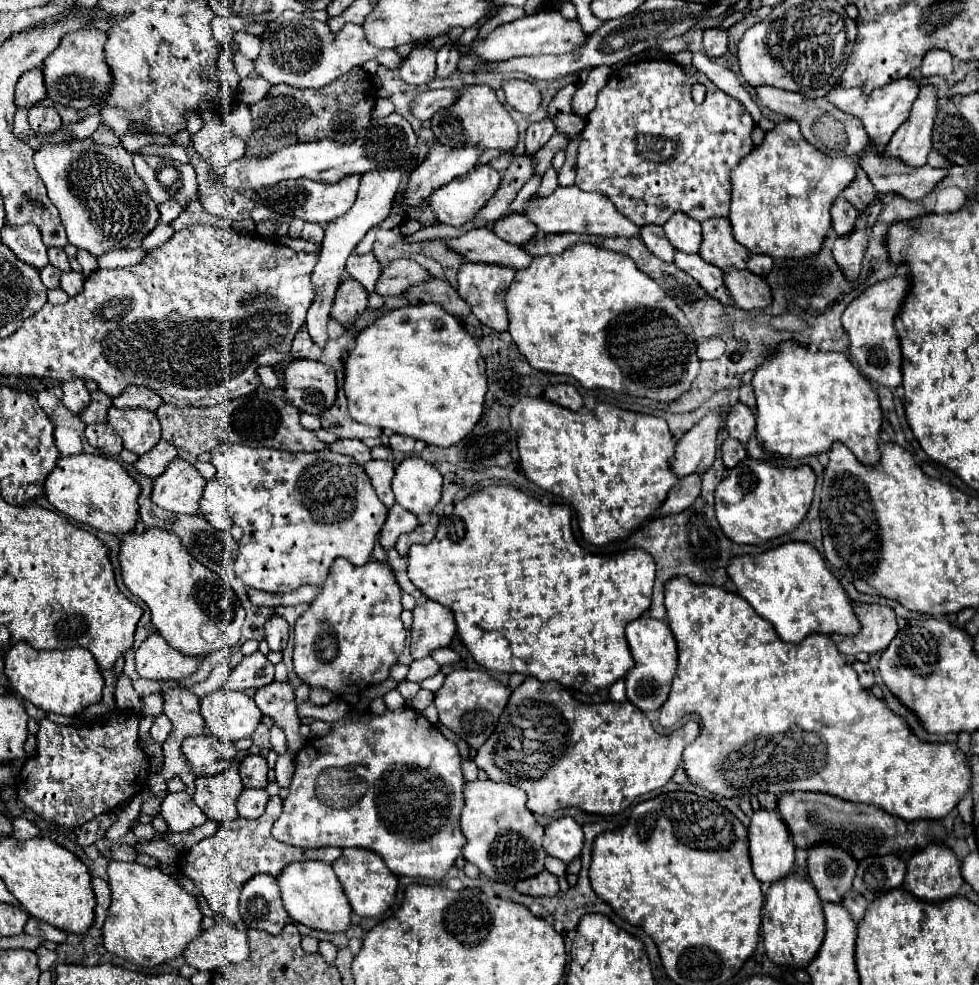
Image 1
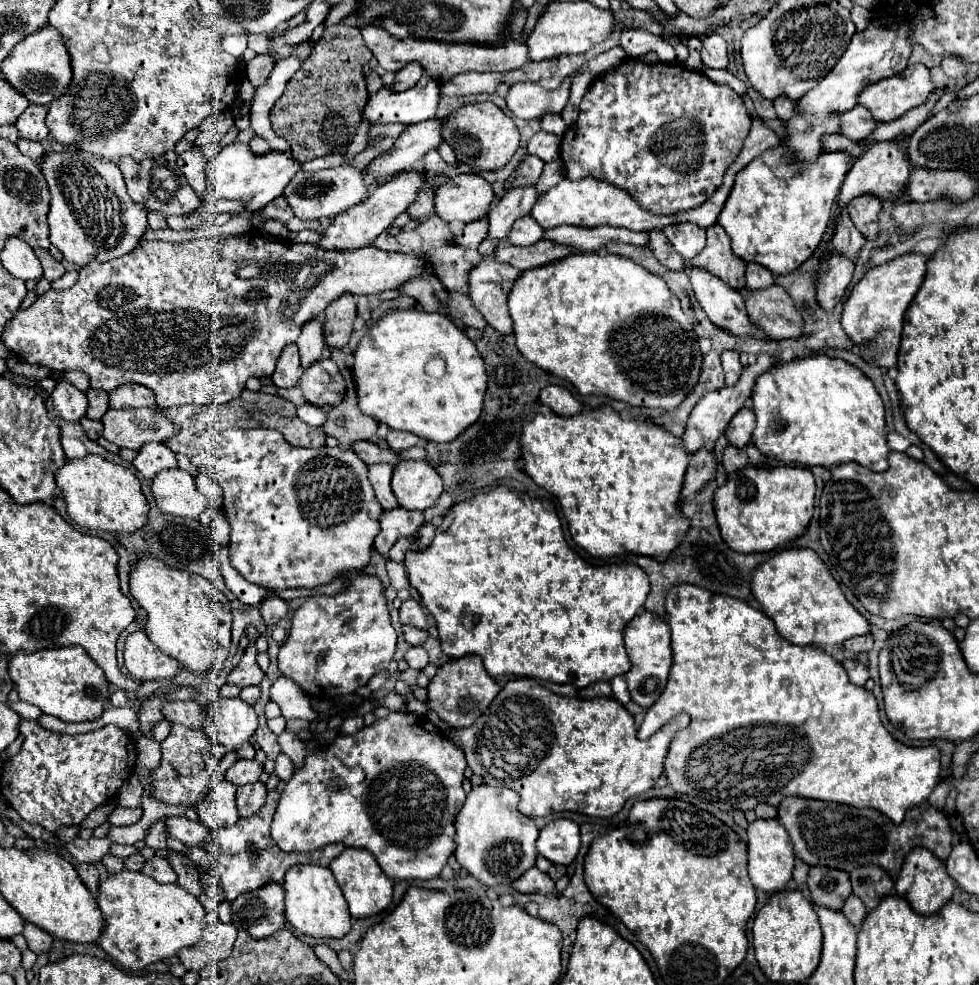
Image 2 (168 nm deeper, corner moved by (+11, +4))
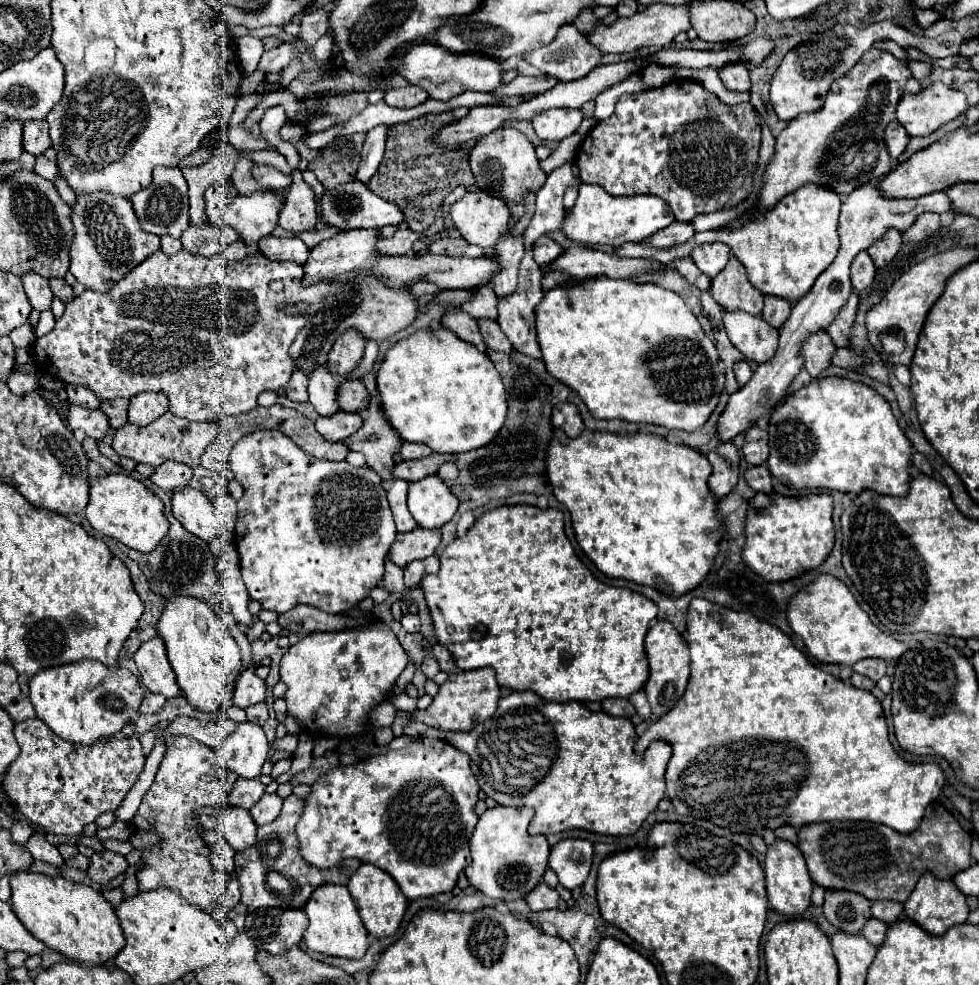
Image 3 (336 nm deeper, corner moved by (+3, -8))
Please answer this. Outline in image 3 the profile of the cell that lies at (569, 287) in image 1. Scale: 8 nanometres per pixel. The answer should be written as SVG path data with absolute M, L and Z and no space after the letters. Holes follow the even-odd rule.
M601 276L581 286L545 292L535 314L537 338L547 370L559 382L575 390L595 418L619 418L633 424L695 432L717 408L725 386L717 348L701 328L697 316L675 292L651 282L637 284L633 280L611 280Z

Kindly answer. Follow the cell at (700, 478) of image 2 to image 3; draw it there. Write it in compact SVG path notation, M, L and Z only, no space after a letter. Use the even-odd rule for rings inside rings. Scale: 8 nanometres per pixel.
M721 442L707 454L707 460L713 466L709 486L717 498L725 498L739 480L739 450L733 442Z

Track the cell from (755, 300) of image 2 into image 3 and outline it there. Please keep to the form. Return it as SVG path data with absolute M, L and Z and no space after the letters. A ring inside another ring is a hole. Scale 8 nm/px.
M817 332L811 338L805 340L803 344L803 358L805 358L805 368L813 378L819 378L821 372L831 366L831 358L835 354L835 344L827 336L827 332Z

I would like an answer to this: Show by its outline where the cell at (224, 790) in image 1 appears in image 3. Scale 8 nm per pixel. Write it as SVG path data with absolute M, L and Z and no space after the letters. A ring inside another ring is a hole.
M223 808L219 814L215 814L218 830L221 830L225 840L235 852L247 850L255 846L257 840L257 826L253 824L251 814L245 808Z

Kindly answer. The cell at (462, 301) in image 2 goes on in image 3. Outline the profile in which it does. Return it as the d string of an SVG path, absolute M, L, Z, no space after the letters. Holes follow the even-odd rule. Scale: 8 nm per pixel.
M477 320L477 324L481 328L485 344L491 350L497 350L497 352L511 352L513 350L513 344L507 340L507 336L503 334L503 330L499 328L497 322L493 322L493 320Z

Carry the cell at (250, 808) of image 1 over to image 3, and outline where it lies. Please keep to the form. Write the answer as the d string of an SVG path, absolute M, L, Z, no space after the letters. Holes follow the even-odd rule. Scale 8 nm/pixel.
M265 792L261 796L261 800L249 810L249 814L253 816L253 820L255 820L257 826L263 826L267 822L273 822L279 816L281 806L283 806L283 800L277 794L267 794Z

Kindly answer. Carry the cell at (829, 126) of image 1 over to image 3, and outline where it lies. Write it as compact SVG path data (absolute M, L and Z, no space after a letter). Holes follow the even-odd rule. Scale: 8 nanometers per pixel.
M897 120L887 126L887 130L885 130L885 144L887 144L889 154L891 154L893 160L897 160L905 152L907 144L909 144L909 136L907 136L905 128Z

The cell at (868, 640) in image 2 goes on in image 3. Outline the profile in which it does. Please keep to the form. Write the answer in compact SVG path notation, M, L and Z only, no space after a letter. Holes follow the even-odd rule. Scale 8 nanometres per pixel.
M867 658L867 660L857 662L857 664L853 666L853 670L855 670L855 672L859 672L859 674L863 674L863 676L867 676L867 678L871 678L873 682L877 682L879 678L883 678L883 676L885 676L887 664L885 664L885 660Z

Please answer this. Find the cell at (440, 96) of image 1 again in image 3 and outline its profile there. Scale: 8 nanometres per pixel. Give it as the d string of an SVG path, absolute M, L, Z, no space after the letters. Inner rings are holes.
M517 76L511 84L501 84L493 90L497 96L527 96L551 90L559 80L555 76Z

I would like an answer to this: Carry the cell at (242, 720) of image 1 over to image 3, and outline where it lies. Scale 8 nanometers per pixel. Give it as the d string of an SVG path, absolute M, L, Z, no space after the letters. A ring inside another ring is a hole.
M241 722L229 736L225 746L217 752L223 768L233 770L241 778L259 778L265 760L269 758L269 742L259 724Z

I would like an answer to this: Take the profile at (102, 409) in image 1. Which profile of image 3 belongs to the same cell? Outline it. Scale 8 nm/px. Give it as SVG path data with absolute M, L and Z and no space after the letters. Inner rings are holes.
M125 398L101 402L101 410L107 414L111 428L121 428L127 422L127 408L129 408L129 400Z

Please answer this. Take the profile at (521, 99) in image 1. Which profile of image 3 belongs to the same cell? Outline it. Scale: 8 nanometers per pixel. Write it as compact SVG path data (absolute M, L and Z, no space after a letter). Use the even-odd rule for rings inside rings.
M555 108L555 110L535 116L531 122L533 122L533 128L539 138L543 138L547 142L561 142L563 138L577 132L581 120L583 120L581 110Z

